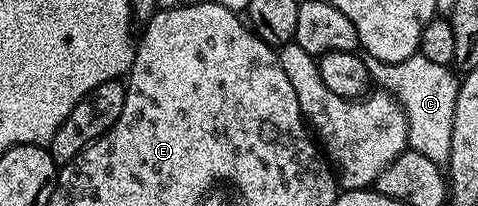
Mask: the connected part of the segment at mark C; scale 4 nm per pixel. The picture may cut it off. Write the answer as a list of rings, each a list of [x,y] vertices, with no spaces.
[[[362,52],[361,58],[371,81],[393,96],[405,110],[408,146],[438,165],[445,165],[451,153],[452,121],[460,83],[457,73],[449,65],[429,61],[420,52],[398,63],[383,63],[367,52]]]

